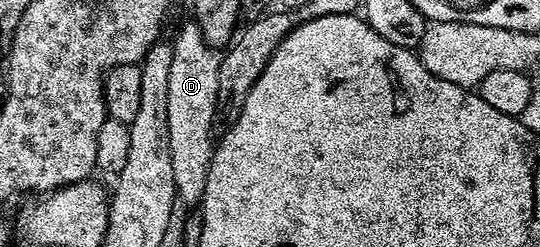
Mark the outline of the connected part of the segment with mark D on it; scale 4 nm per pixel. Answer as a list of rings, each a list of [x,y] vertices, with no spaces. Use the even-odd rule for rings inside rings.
[[[188,20],[171,42],[173,64],[169,64],[169,156],[173,159],[173,184],[175,193],[187,207],[200,205],[205,196],[205,180],[209,180],[211,157],[217,145],[213,137],[213,123],[217,110],[217,72],[220,55],[216,47],[210,46],[201,32],[198,22]]]

